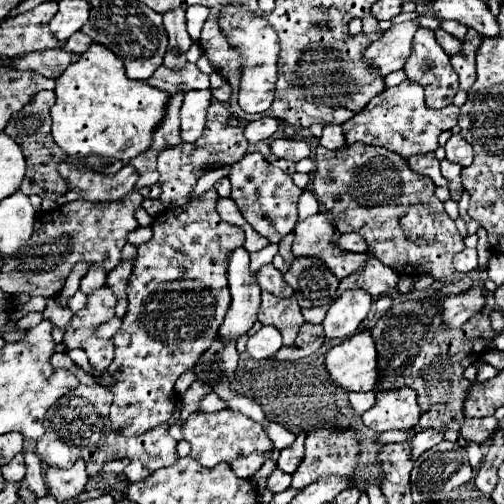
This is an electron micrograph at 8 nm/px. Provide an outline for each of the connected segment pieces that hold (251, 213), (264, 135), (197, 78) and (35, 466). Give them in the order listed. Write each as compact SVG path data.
M247 153L241 163L231 165L231 199L241 209L247 223L271 243L279 243L297 223L297 199L303 193L291 179L291 175L273 167L261 153Z
M261 117L257 121L251 121L245 125L245 137L249 141L249 145L255 145L259 141L269 139L275 131L279 129L279 121L273 117Z
M187 63L181 71L171 71L165 69L163 65L147 79L151 87L157 87L167 93L177 93L177 91L191 91L191 89L209 89L209 75L199 71L195 63Z
M25 451L25 481L29 489L35 493L35 497L45 497L47 487L45 487L45 477L43 477L43 463L33 451Z

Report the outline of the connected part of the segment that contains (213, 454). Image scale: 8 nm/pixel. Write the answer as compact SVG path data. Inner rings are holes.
M217 411L217 413L191 413L187 421L181 425L183 439L191 443L191 457L197 459L203 467L215 467L221 461L233 461L235 457L245 457L257 451L259 455L273 455L273 441L265 435L263 427L237 411Z

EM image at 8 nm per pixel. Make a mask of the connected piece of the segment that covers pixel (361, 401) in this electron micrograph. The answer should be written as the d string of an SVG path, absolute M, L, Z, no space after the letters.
M349 393L349 403L357 415L363 415L375 403L375 393Z

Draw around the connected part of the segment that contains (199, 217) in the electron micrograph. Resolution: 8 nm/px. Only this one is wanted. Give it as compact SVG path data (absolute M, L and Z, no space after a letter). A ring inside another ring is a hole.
M209 189L201 197L193 199L185 207L165 209L157 215L153 227L151 241L137 247L133 275L129 277L129 291L127 291L127 313L123 317L123 325L113 337L115 343L115 359L109 365L107 373L113 379L113 403L111 403L111 429L125 435L141 435L147 429L157 427L159 423L167 423L173 417L173 407L177 403L175 395L175 381L179 375L189 371L199 355L209 349L211 341L215 339L223 317L227 313L229 303L205 303L205 289L225 289L227 287L227 255L235 247L243 245L245 235L241 227L229 225L221 221L215 211L215 201L219 199L215 189Z

